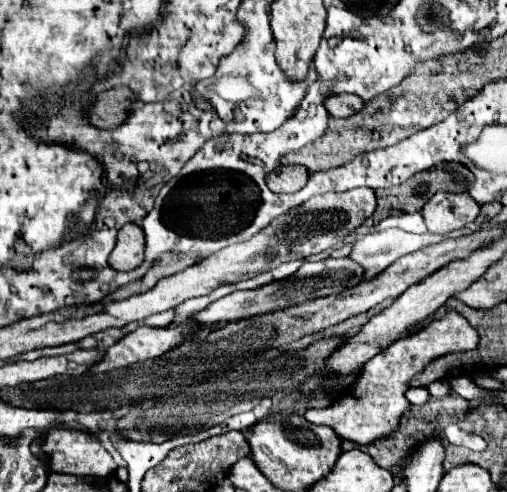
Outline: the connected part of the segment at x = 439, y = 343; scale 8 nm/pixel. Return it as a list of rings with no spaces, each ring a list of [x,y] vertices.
[[[448,310],[440,320],[434,320],[418,332],[396,340],[386,350],[370,358],[362,366],[362,372],[358,380],[352,384],[352,388],[342,392],[340,398],[334,400],[328,408],[314,408],[308,410],[304,416],[314,424],[336,426],[334,430],[342,438],[352,440],[360,446],[368,446],[378,438],[390,436],[390,432],[394,432],[400,426],[400,418],[404,416],[404,412],[408,412],[408,408],[412,408],[412,404],[406,398],[406,390],[410,390],[410,380],[416,374],[424,372],[424,368],[440,356],[468,352],[476,346],[478,332],[456,310]]]

